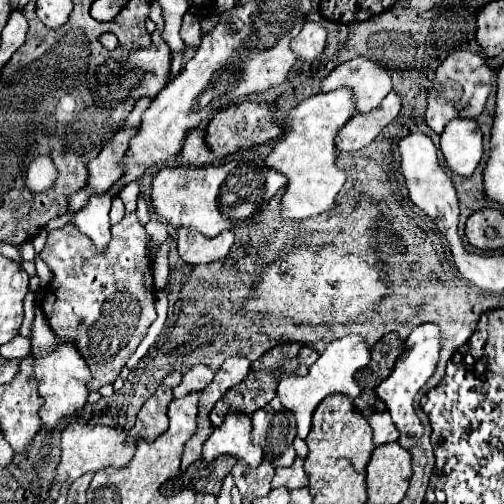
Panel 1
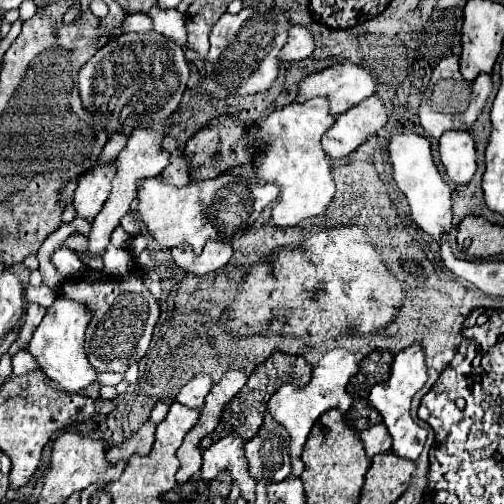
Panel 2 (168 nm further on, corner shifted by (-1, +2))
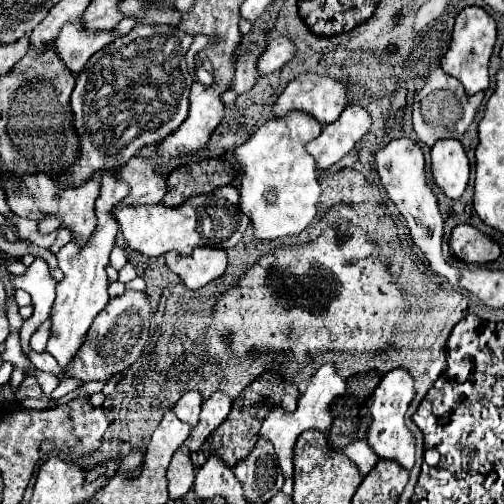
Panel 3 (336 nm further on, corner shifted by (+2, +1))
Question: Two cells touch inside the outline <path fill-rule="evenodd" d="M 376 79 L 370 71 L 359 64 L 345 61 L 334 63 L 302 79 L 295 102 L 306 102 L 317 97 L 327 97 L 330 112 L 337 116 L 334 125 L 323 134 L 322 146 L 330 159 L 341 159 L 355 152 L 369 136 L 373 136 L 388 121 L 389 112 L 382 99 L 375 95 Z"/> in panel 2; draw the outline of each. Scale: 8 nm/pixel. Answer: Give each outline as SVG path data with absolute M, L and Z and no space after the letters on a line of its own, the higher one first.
M345 61L334 63L324 70L312 73L302 79L295 102L302 103L317 97L327 97L330 102L330 112L332 115L338 116L345 114L350 108L375 95L376 88L376 79L367 68Z
M373 95L337 116L334 125L323 134L323 149L330 159L344 158L383 128L388 118L386 105Z

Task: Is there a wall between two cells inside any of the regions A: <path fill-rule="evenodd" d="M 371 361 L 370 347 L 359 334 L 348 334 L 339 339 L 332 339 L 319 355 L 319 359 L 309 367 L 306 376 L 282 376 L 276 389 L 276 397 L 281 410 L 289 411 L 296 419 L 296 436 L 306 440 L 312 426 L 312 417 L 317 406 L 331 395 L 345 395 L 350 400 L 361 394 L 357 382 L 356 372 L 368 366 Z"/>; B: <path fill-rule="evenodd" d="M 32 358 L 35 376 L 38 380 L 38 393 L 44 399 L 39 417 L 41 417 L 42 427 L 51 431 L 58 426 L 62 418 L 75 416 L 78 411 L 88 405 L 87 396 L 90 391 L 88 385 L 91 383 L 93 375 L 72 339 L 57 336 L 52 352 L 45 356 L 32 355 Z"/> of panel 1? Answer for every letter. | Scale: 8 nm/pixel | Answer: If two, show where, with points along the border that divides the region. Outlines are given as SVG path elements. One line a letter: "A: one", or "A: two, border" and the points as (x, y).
A: one
B: one

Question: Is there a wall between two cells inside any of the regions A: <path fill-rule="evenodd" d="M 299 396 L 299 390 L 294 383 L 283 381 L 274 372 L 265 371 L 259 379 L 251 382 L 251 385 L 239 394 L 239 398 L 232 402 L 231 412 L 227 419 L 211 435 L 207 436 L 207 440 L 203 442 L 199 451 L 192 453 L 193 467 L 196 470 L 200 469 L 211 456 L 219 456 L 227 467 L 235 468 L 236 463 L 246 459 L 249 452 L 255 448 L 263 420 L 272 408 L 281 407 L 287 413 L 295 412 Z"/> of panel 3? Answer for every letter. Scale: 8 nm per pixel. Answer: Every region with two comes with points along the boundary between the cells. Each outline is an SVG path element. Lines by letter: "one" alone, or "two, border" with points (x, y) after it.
A: one

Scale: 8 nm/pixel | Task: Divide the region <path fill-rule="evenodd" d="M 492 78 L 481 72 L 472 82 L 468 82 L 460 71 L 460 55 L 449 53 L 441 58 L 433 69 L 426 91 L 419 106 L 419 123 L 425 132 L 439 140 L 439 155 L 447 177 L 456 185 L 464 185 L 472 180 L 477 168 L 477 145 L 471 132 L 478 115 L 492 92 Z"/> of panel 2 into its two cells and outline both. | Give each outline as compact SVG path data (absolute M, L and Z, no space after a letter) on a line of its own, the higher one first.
M449 53L436 64L422 95L418 113L421 127L436 139L440 139L446 131L471 129L491 95L492 83L491 76L484 72L478 74L472 82L468 82L460 71L460 55Z
M471 129L446 131L438 140L447 177L456 185L470 182L477 168L477 145Z

